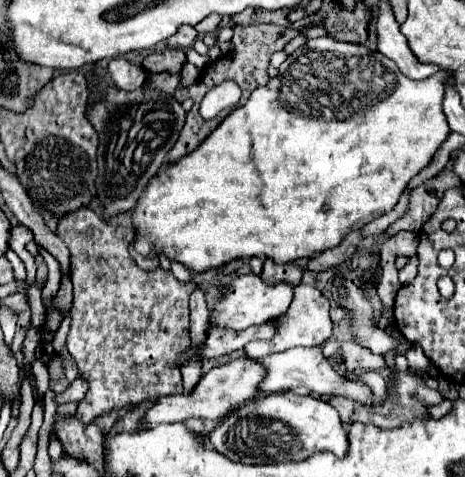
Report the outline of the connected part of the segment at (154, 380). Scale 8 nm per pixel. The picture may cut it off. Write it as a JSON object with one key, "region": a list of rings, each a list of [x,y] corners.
{"region":[[[74,210],[58,218],[56,234],[72,254],[72,326],[68,352],[78,364],[90,390],[78,404],[78,418],[94,422],[98,416],[144,400],[180,394],[182,376],[178,358],[190,346],[188,298],[194,282],[180,284],[170,272],[158,268],[144,272],[128,252],[132,228],[110,226],[92,210]]]}

